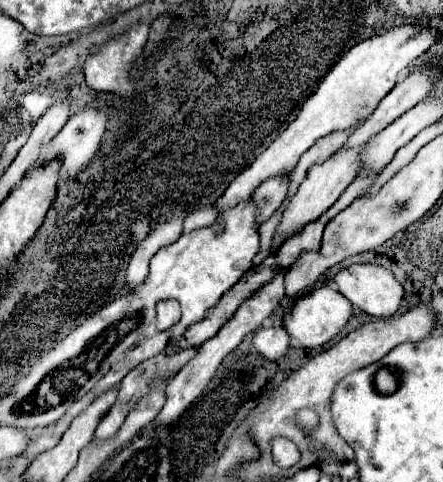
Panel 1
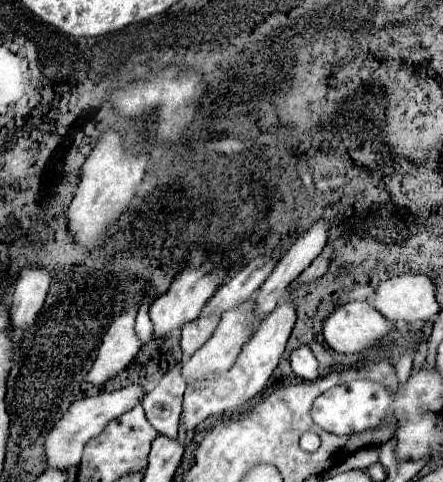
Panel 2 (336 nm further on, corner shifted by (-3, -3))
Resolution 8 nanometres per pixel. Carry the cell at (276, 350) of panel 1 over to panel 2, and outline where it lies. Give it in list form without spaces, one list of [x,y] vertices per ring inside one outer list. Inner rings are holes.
[[[302,345],[290,353],[290,365],[292,365],[292,371],[302,379],[318,377],[318,361],[306,345]]]

